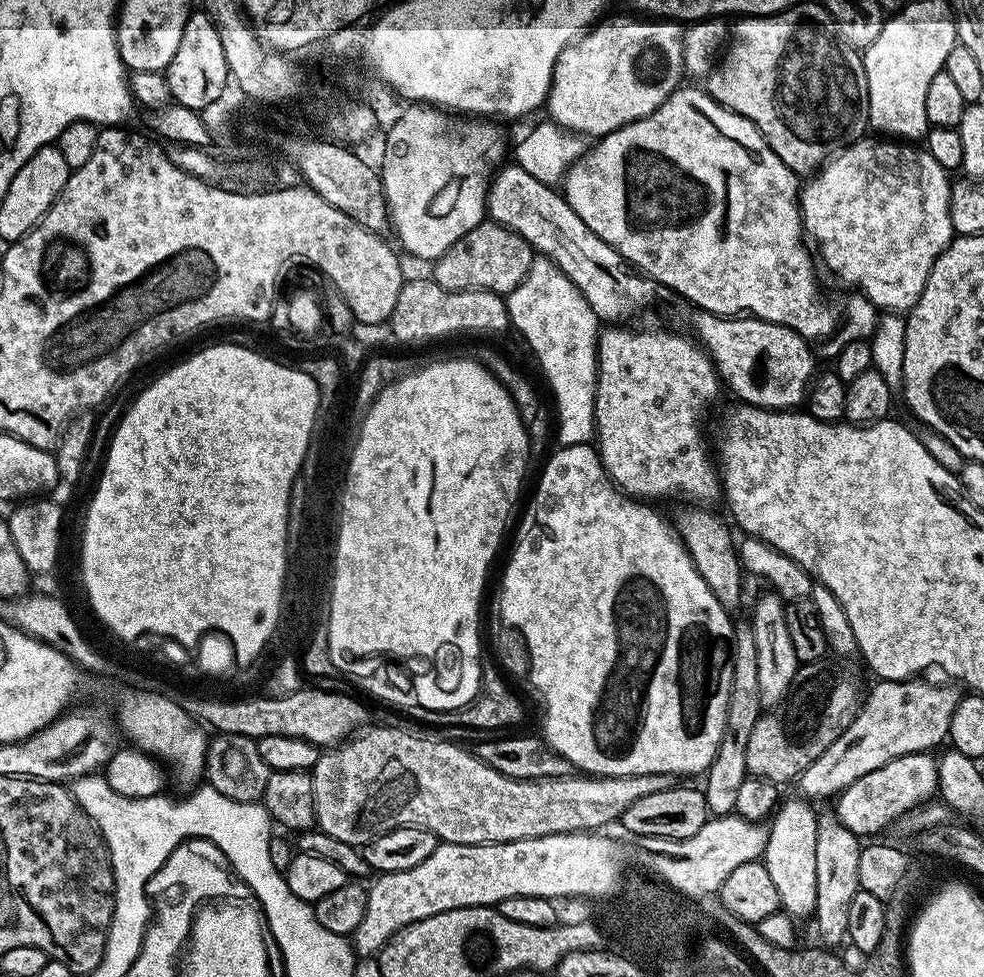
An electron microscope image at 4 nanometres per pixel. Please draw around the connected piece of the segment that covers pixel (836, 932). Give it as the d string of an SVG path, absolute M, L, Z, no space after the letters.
M835 811L821 815L816 822L818 838L814 850L814 886L816 887L816 932L820 935L819 943L824 946L843 945L848 938L850 926L850 902L854 902L854 894L862 891L858 878L858 862L862 847L858 837L843 824Z

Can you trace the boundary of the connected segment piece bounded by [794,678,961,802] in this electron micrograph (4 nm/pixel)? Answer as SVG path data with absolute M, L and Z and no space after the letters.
M924 678L910 680L875 681L872 689L867 689L863 697L860 713L842 730L838 738L802 774L796 777L795 787L800 787L799 795L809 802L824 800L827 796L837 797L858 778L882 770L886 762L902 758L906 754L931 753L940 743L948 740L950 718L958 706L961 693L955 687L943 688L940 684L927 684Z

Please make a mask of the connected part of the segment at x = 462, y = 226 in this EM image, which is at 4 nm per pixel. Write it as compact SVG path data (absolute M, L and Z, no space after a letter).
M421 104L408 106L397 118L384 140L384 157L378 163L380 181L388 207L391 231L400 239L399 247L417 256L420 260L435 262L462 234L474 230L486 219L488 185L497 168L505 163L510 144L504 141L504 132L499 123L488 118L465 118L443 108Z

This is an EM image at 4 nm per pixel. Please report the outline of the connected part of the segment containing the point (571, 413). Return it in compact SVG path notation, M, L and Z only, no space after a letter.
M537 255L533 259L526 278L522 278L520 285L507 293L508 319L513 329L524 335L526 343L532 347L548 384L552 387L552 396L556 399L556 420L560 425L555 425L554 436L560 439L561 445L586 444L593 439L596 431L596 341L602 331L601 321L597 320L590 302L562 274L562 270L552 260Z

